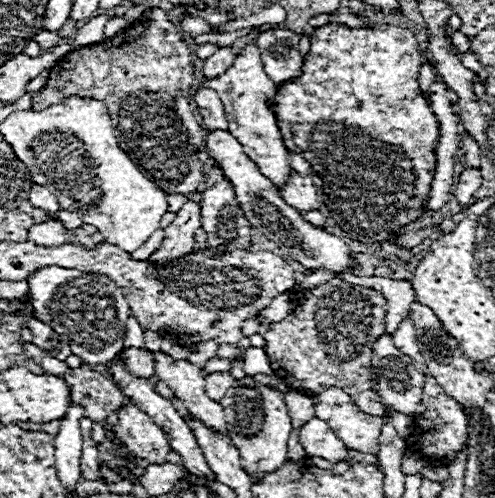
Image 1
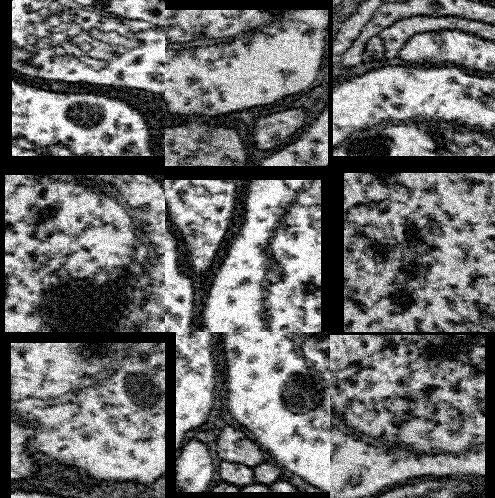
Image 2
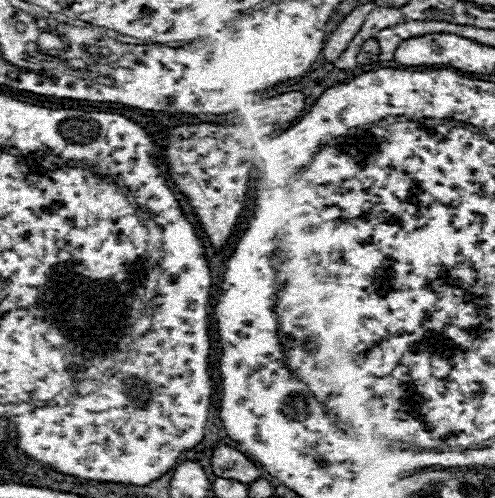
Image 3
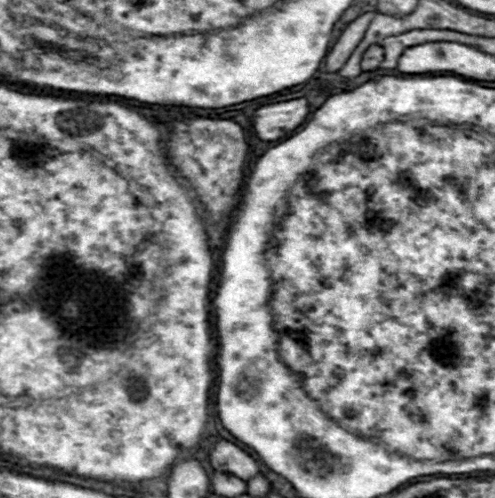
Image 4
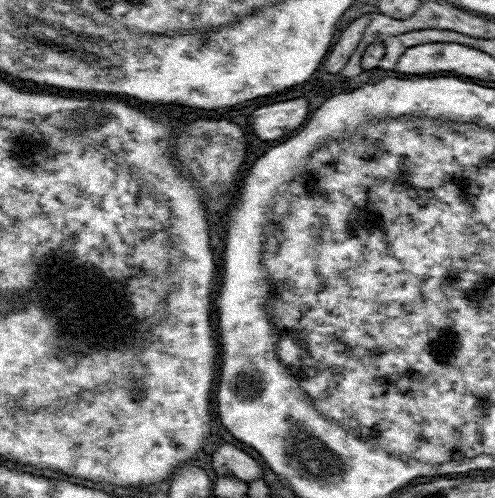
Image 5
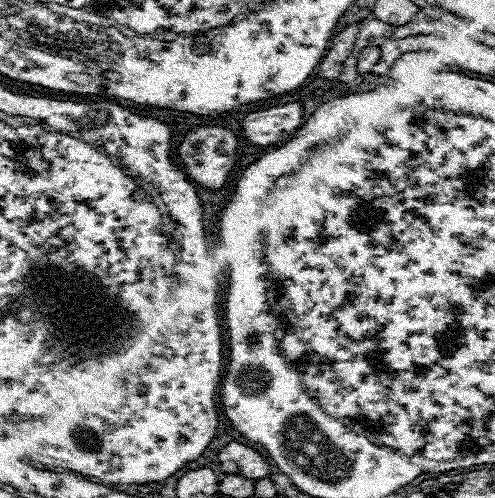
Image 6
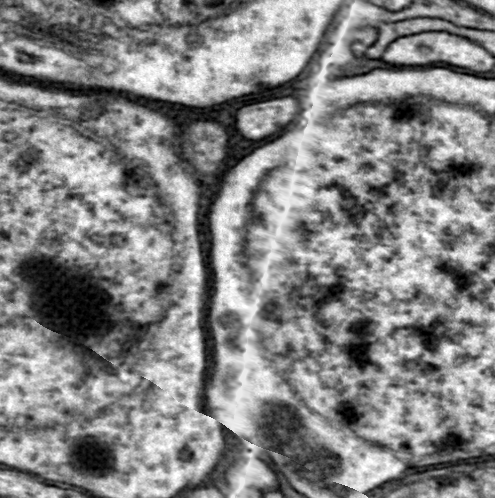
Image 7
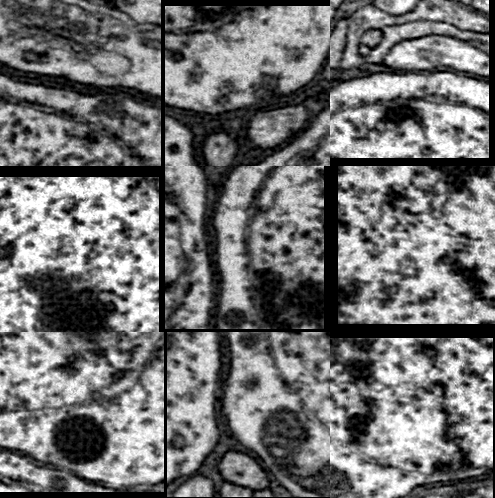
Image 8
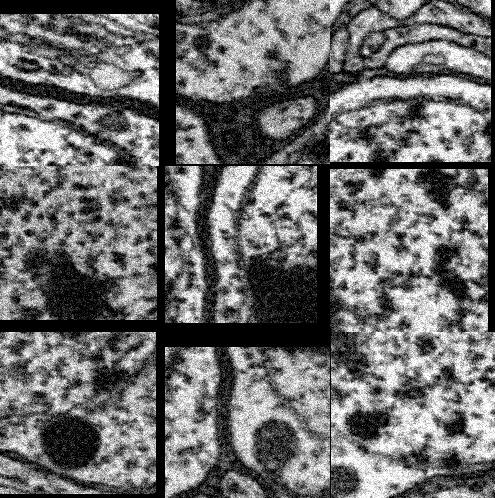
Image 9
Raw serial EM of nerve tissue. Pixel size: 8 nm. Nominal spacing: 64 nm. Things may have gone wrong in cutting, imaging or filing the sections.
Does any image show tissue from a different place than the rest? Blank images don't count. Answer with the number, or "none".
1

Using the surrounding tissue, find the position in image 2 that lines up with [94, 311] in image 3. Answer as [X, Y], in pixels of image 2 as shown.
[95, 312]

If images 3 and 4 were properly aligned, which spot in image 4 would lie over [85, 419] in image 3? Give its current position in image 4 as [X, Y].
[82, 412]

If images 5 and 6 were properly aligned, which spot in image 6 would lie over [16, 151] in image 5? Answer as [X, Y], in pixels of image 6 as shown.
[11, 156]

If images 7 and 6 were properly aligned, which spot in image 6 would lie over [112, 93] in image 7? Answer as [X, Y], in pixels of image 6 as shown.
[119, 100]

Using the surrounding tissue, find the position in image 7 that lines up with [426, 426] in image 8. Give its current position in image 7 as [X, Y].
[420, 410]

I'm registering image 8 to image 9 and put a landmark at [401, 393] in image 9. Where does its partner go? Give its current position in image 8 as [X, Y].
[397, 399]

